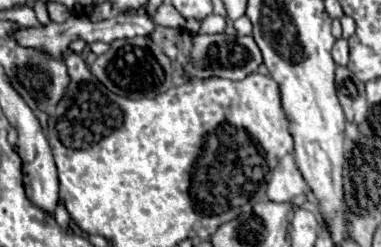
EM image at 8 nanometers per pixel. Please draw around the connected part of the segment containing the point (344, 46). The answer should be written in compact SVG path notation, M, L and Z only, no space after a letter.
M338 39L332 47L332 57L336 61L336 65L348 65L348 55L350 55L350 49L348 49L348 41L346 39Z

